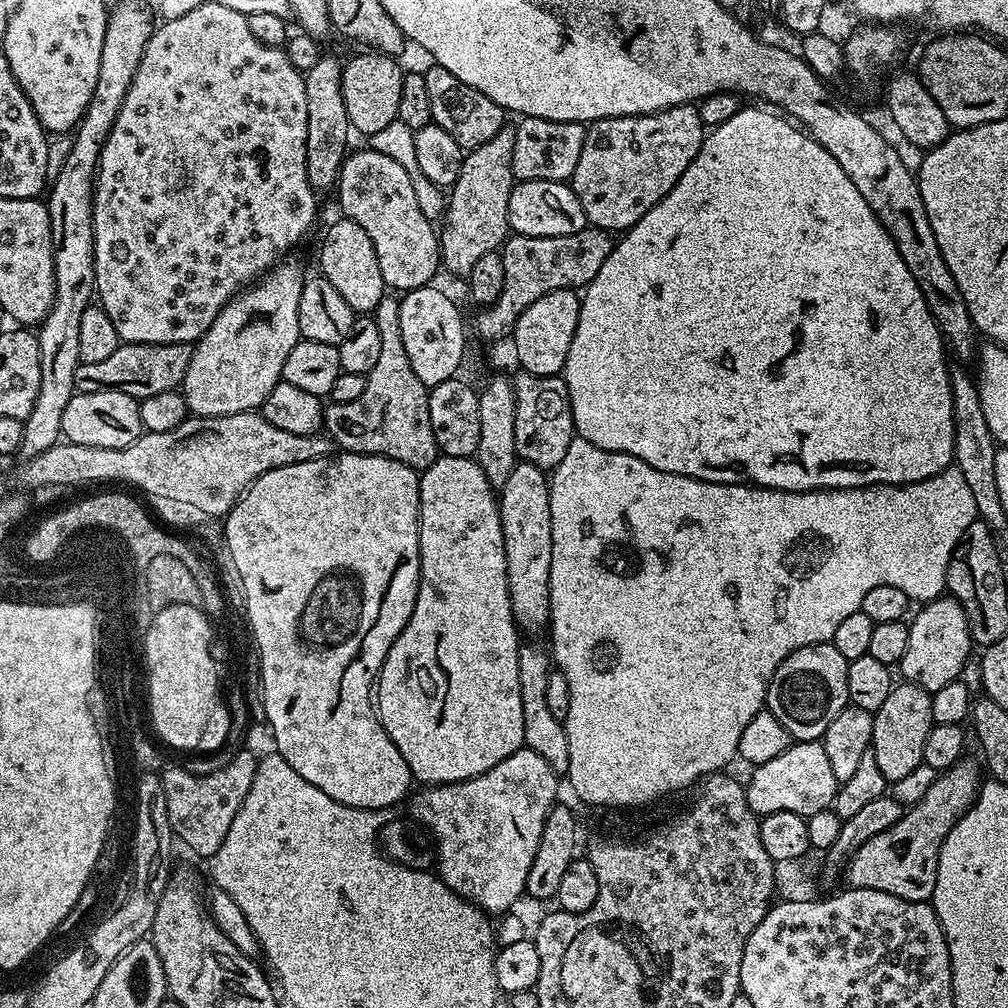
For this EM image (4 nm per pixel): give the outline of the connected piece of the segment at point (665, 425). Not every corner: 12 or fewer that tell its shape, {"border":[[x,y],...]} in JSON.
{"border":[[741,107],[613,243],[576,436],[787,492],[953,463],[946,341]]}

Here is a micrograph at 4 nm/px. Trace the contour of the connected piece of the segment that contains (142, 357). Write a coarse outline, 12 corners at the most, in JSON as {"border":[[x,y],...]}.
{"border":[[121,343],[80,363],[76,392],[175,392],[193,345]]}

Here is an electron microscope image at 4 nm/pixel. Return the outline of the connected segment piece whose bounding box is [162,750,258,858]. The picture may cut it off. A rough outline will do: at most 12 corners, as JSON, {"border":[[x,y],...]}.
{"border":[[257,753],[162,772],[172,835],[210,858],[250,794]]}

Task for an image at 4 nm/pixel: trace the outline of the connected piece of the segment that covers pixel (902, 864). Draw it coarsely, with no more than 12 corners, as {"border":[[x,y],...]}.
{"border":[[961,758],[847,861],[853,888],[931,901],[946,834],[975,804]]}

